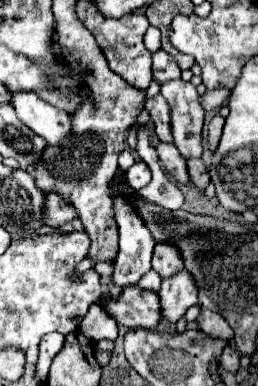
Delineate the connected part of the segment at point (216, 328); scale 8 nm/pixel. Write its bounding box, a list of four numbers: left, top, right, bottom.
[197,310,233,340]

